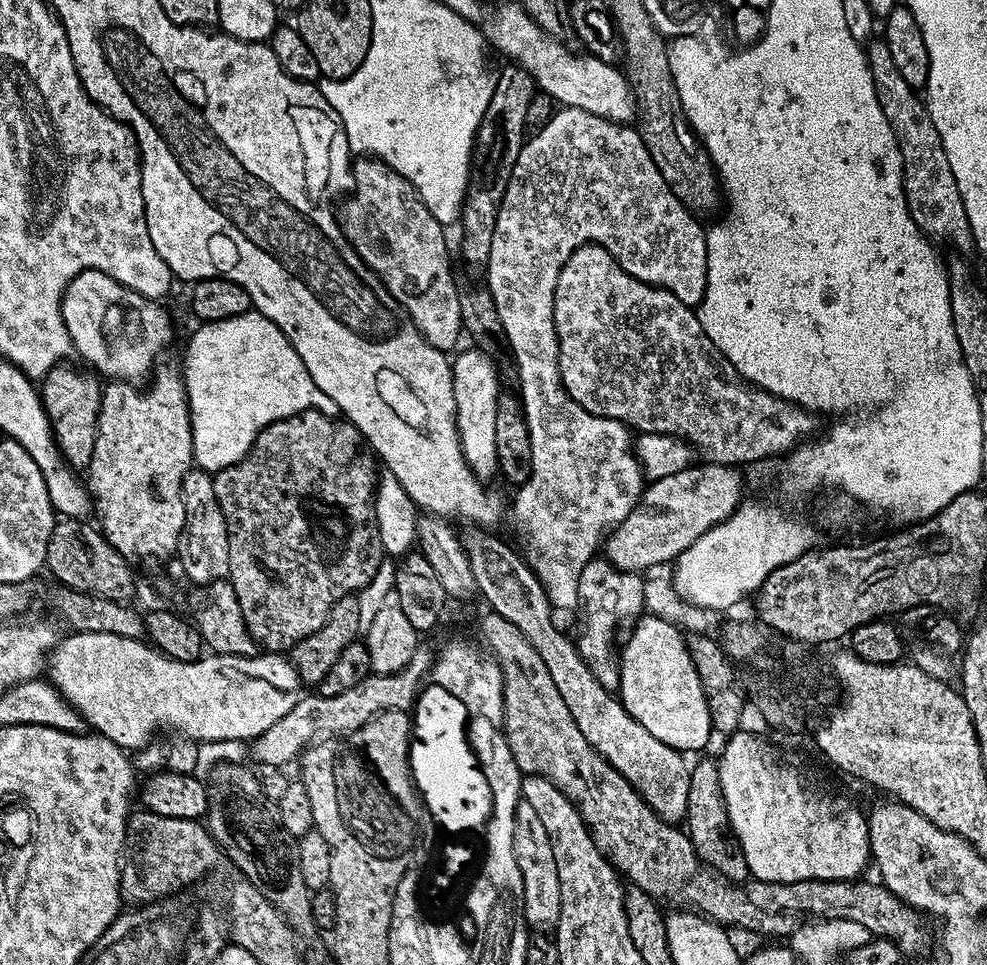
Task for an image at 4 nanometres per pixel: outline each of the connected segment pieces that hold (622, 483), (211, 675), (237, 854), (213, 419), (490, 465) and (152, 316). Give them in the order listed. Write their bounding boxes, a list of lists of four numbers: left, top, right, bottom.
[[486,107,708,630],[46,632,300,750],[206,764,316,937],[182,310,337,474],[452,346,502,482],[62,268,172,382]]

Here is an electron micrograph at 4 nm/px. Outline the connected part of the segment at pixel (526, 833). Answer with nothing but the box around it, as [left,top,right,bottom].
[513,800,561,932]

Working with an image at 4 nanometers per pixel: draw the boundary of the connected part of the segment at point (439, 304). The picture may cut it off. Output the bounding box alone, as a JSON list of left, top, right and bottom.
[339,158,464,354]

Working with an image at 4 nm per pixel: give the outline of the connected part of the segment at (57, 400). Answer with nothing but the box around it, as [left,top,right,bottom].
[38,362,104,470]

